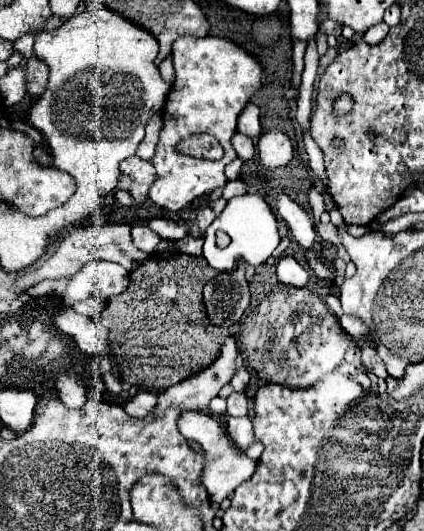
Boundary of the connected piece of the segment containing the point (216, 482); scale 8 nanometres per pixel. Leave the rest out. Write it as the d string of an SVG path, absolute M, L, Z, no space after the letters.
M180 412L178 416L178 430L184 438L190 438L194 442L198 442L204 450L204 458L206 458L206 466L202 470L202 482L210 494L210 500L214 502L220 502L224 500L230 492L236 490L236 486L240 486L242 482L246 482L254 470L256 470L256 460L248 458L242 450L236 448L236 444L228 438L226 430L222 428L222 424L212 418L212 416L204 416L204 414L198 414L198 412Z

